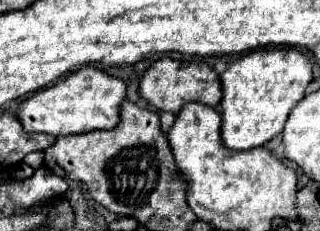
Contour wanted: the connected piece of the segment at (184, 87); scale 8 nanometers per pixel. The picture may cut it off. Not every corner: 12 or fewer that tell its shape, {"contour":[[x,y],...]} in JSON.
{"contour":[[150,64],[138,92],[176,114],[188,102],[214,108],[222,96],[208,64]]}

